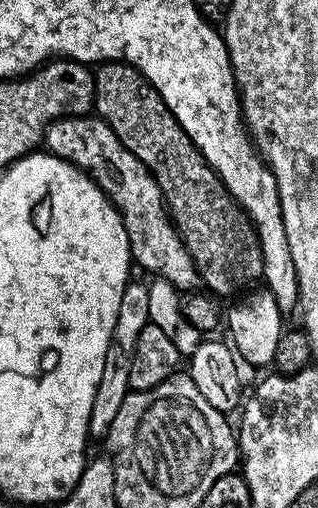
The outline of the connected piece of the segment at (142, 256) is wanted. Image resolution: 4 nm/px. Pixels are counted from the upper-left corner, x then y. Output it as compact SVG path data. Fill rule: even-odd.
M79 114L73 118L56 118L48 125L43 145L47 153L74 163L80 170L87 170L88 175L102 188L104 195L116 205L122 216L122 224L126 228L126 236L130 240L133 263L137 267L149 270L149 275L166 279L171 286L181 292L195 291L201 285L200 273L196 270L186 244L176 231L176 225L172 223L156 177L148 171L146 164L142 164L142 160L138 160L138 156L134 156L134 152L127 150L122 140L118 140L118 136L114 136L114 128L110 128L110 124L106 124L98 116L88 114Z

